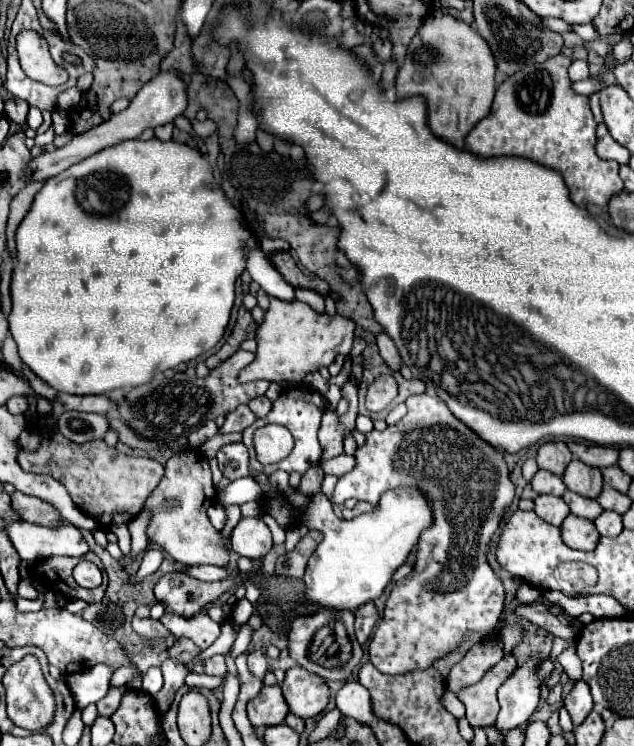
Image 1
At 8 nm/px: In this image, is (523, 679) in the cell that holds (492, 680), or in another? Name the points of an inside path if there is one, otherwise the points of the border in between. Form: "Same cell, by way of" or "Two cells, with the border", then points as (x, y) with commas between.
Two cells, with the border (494, 726), (499, 714), (498, 690), (511, 675), (514, 675), (517, 665)

